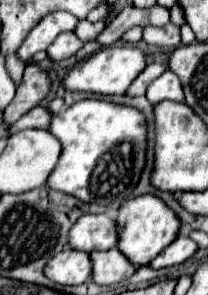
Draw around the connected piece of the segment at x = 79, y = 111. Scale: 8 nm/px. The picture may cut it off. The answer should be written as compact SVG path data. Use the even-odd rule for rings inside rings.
M87 98L53 116L49 132L61 142L59 162L47 178L51 190L113 210L131 196L145 164L147 136L141 112L129 106L115 106L107 100Z

